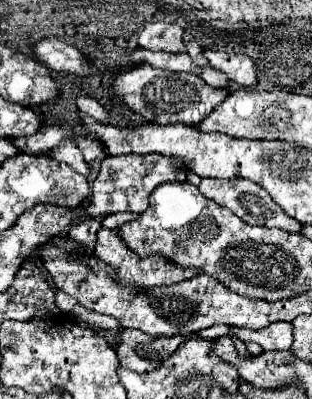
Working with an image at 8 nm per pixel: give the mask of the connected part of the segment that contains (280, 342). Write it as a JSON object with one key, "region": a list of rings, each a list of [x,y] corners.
{"region":[[[276,322],[264,330],[232,328],[242,342],[258,342],[264,350],[289,350],[292,346],[292,324]]]}

